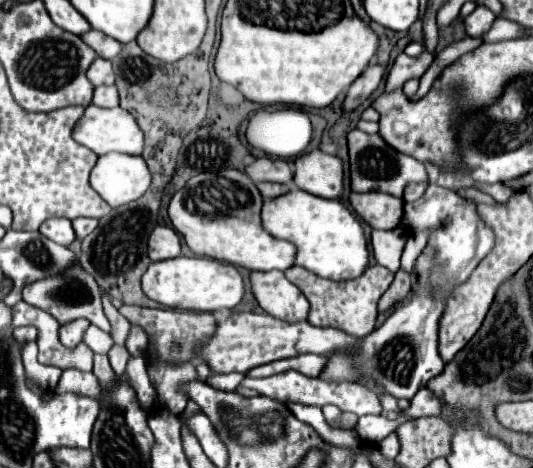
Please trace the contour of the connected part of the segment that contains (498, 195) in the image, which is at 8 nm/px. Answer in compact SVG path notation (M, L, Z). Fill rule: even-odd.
M492 186L492 188L480 188L482 192L488 192L496 202L506 202L506 198L510 198L512 196L512 188L508 188L508 186Z

